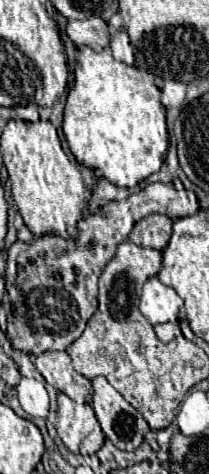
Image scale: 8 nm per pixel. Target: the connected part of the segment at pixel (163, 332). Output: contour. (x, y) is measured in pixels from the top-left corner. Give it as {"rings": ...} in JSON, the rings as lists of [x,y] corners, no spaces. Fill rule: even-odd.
{"rings":[[[165,322],[165,324],[157,324],[155,326],[155,334],[161,342],[169,342],[173,340],[175,336],[181,336],[181,330],[179,330],[179,324],[171,324],[171,322]]]}

